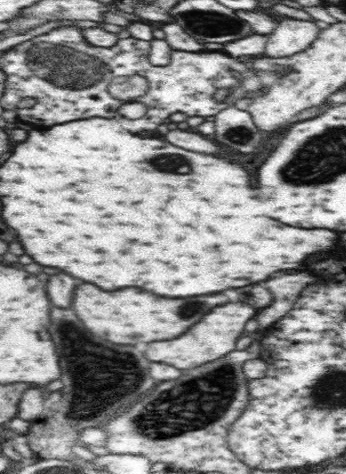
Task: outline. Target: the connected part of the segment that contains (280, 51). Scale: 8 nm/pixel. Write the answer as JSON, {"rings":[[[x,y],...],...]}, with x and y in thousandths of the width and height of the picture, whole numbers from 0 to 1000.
{"rings":[[[832,36],[818,38],[815,44],[798,53],[792,68],[775,78],[775,84],[769,84],[775,97],[769,97],[769,110],[763,110],[757,118],[809,122],[855,114],[890,101],[908,80],[913,80],[919,68],[922,59],[913,55],[910,44],[884,46]]]}

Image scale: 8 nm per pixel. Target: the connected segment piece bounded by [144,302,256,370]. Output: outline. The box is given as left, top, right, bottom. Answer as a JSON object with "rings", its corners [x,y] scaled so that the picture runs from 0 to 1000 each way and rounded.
{"rings":[[[665,637],[647,646],[624,646],[601,662],[590,662],[555,692],[543,692],[526,709],[514,709],[503,717],[468,717],[468,722],[428,726],[416,751],[434,764],[474,764],[474,768],[491,768],[520,781],[566,776],[590,764],[613,764],[613,759],[682,738],[682,717],[694,713],[694,705],[705,700],[705,684],[728,667],[740,667],[740,654],[699,637]]]}

